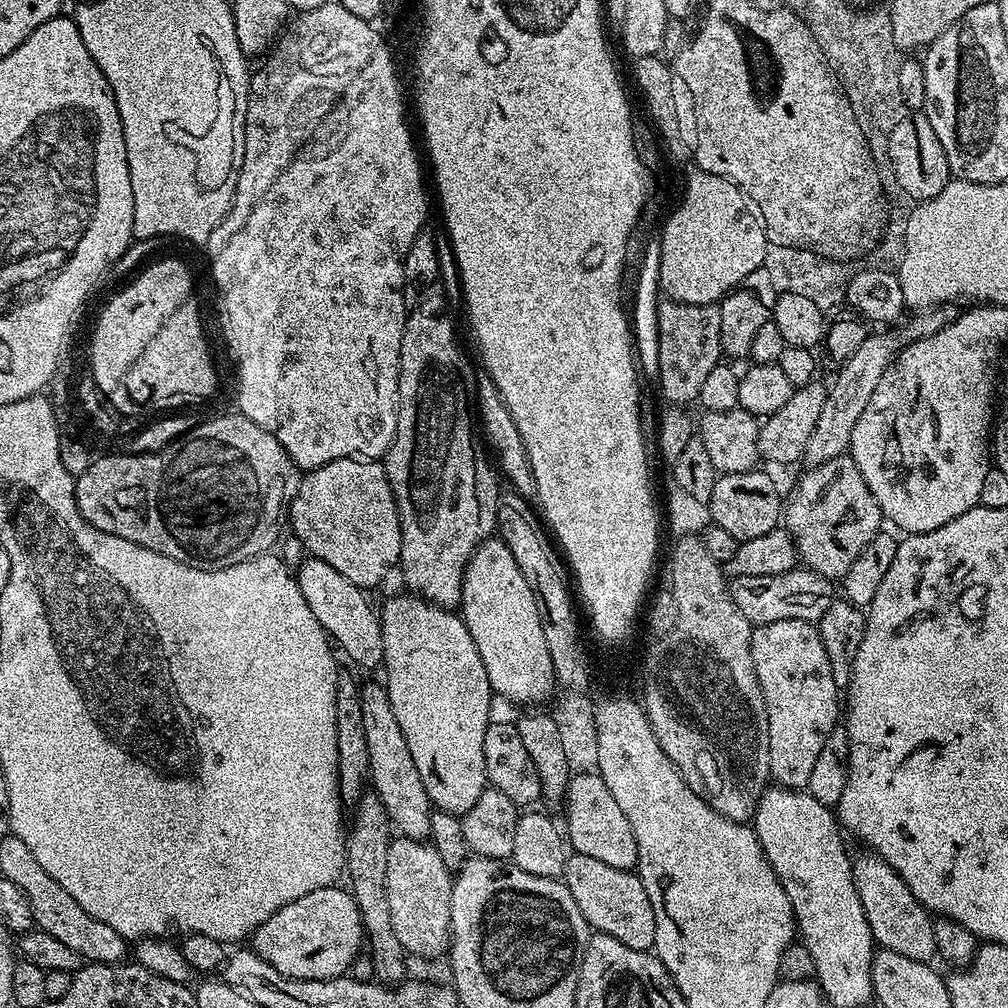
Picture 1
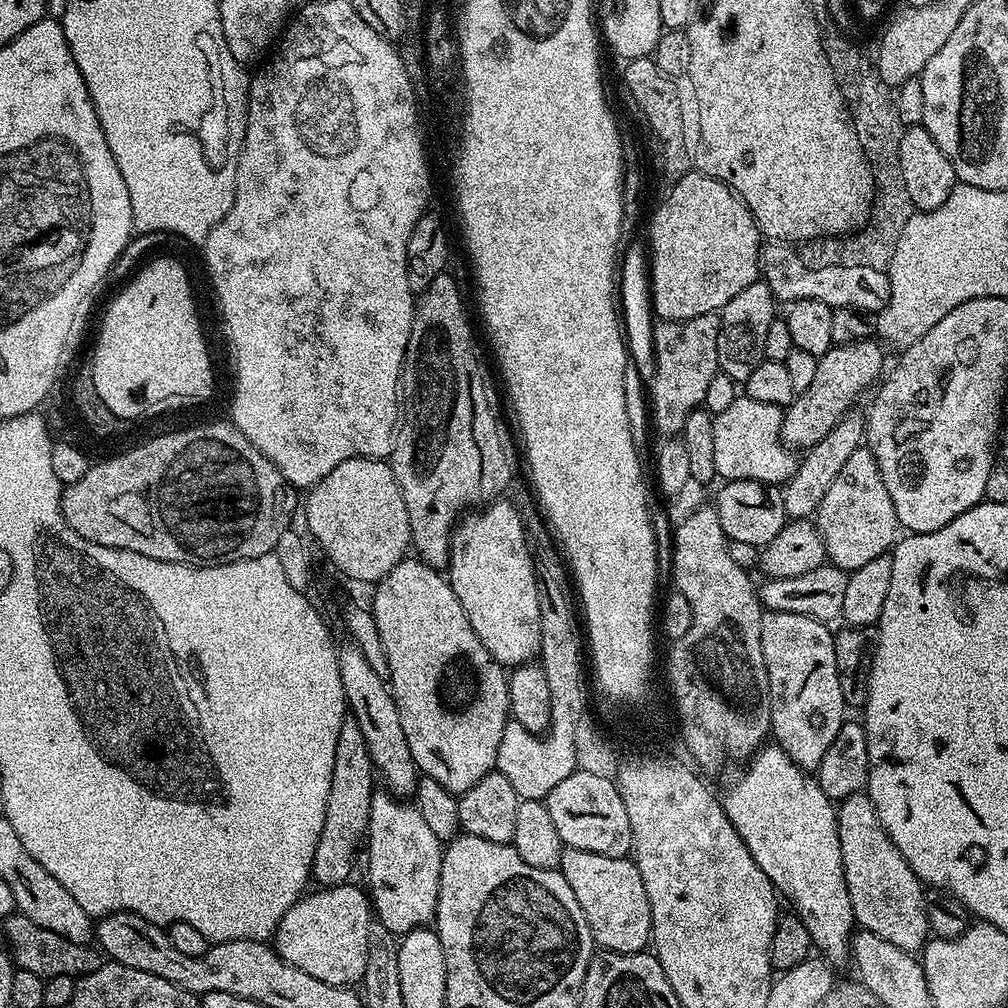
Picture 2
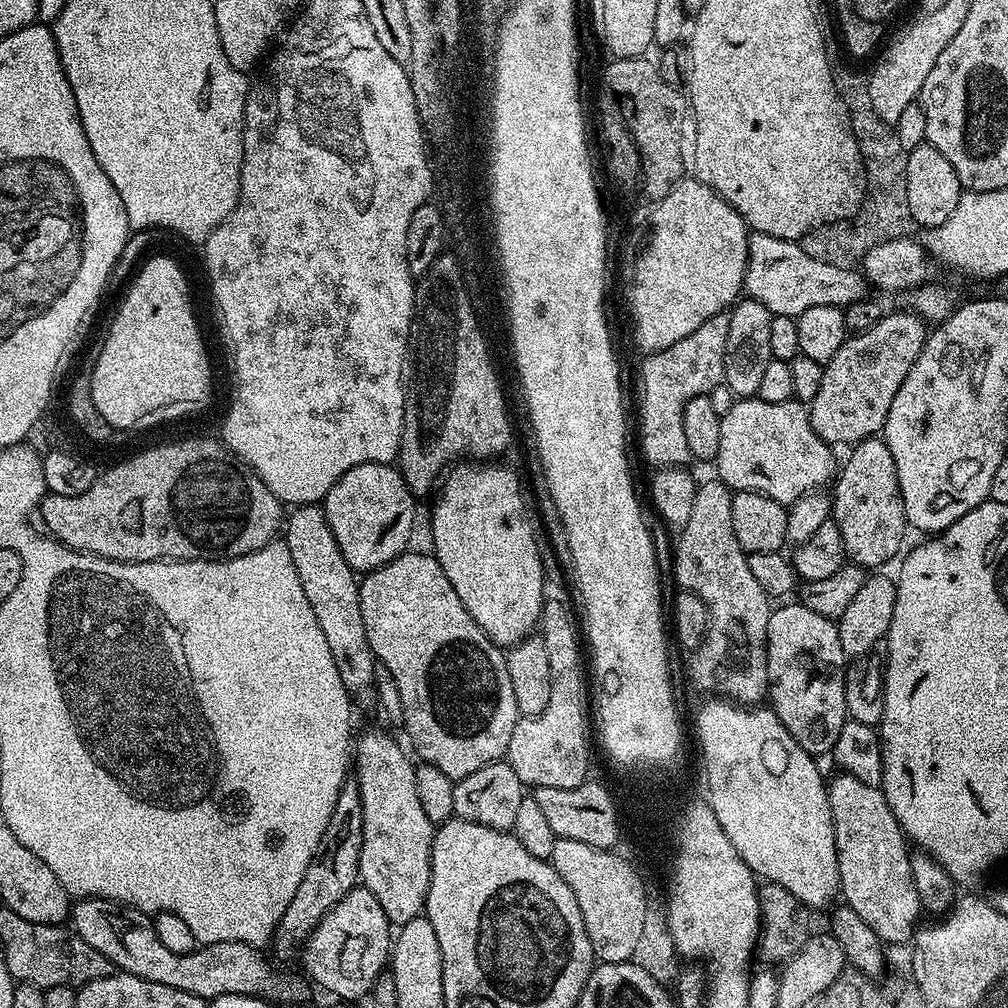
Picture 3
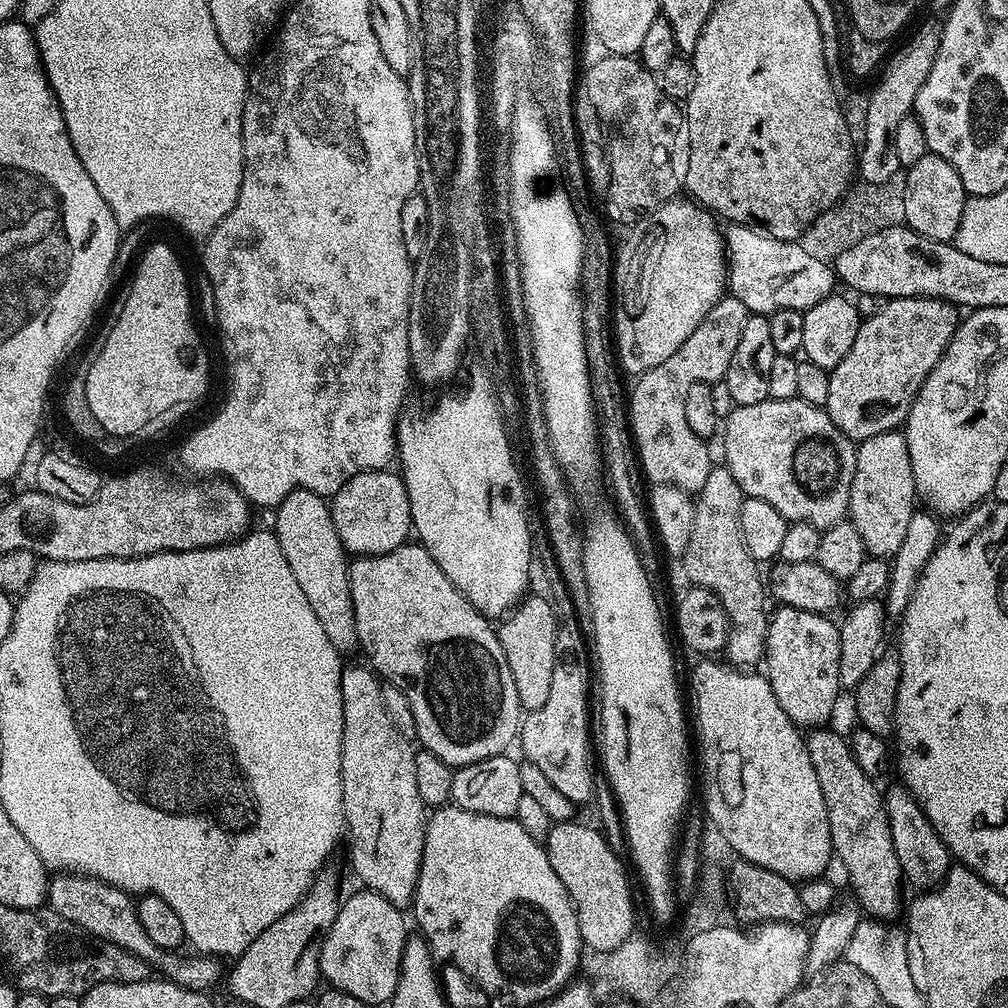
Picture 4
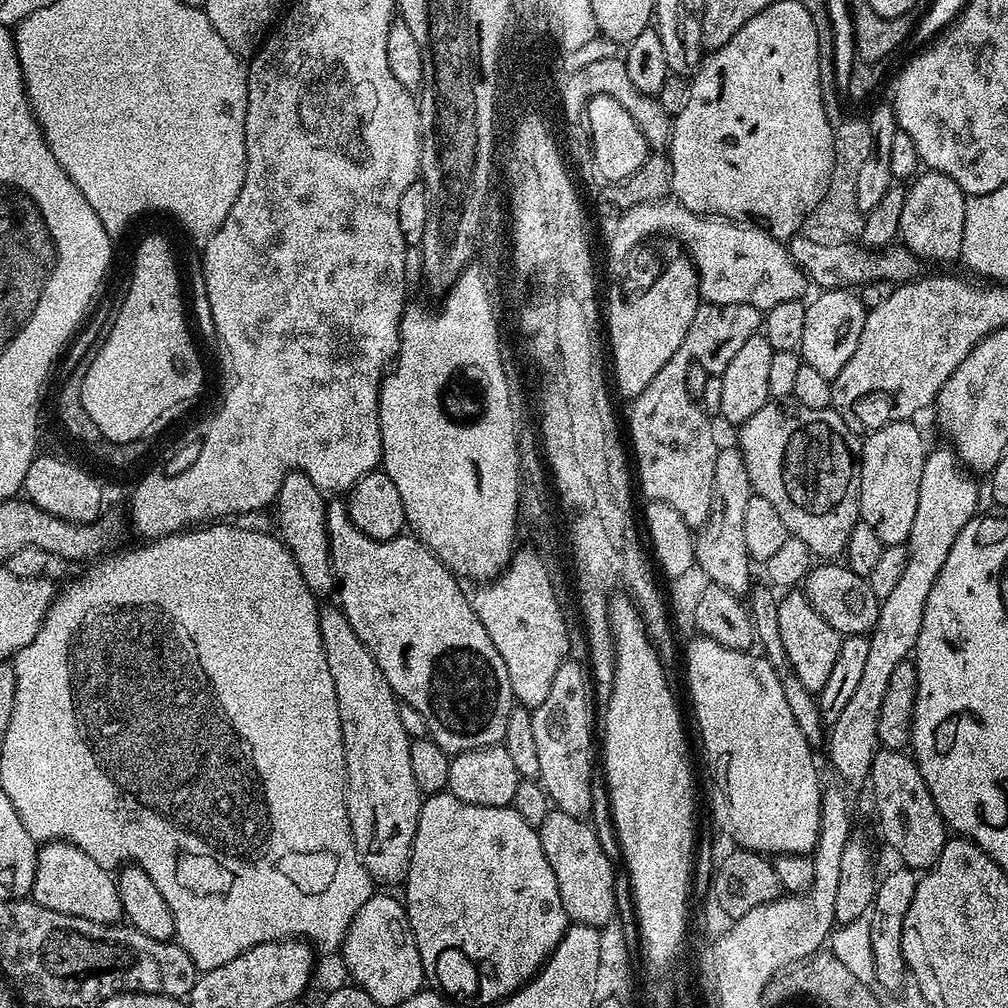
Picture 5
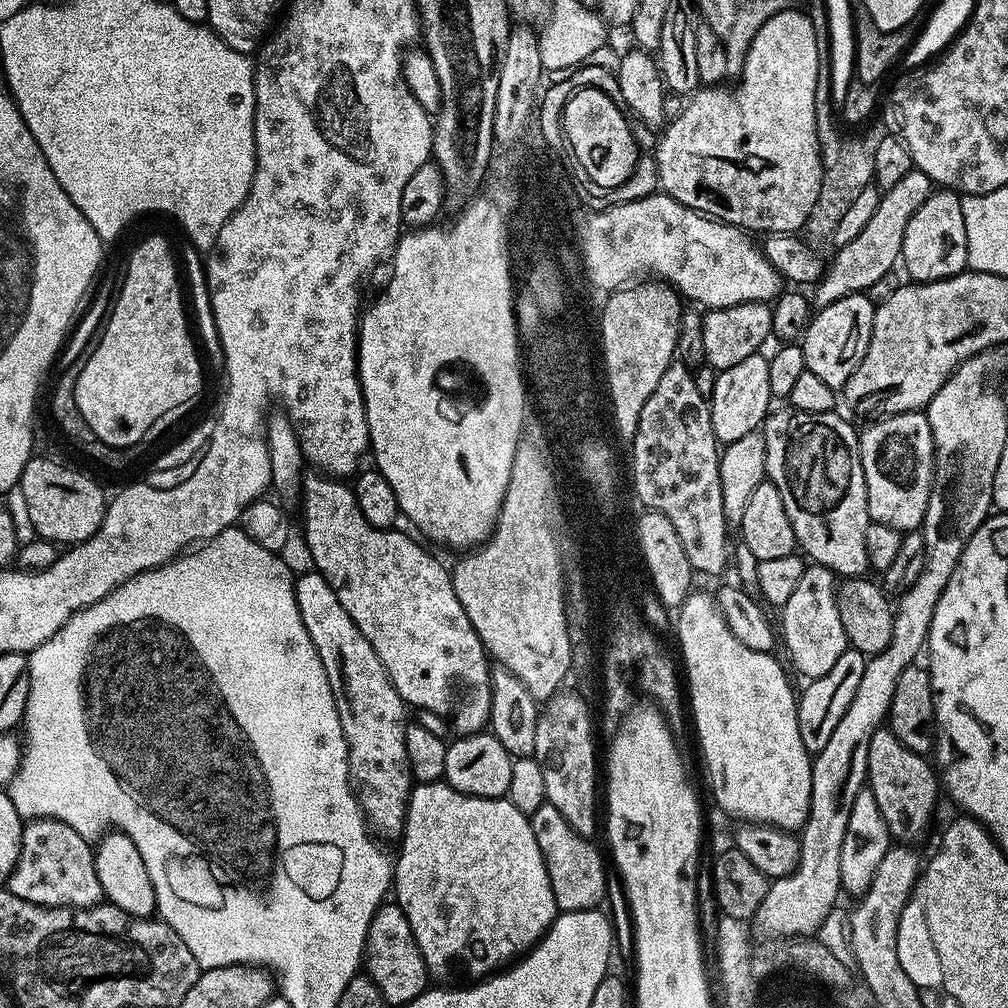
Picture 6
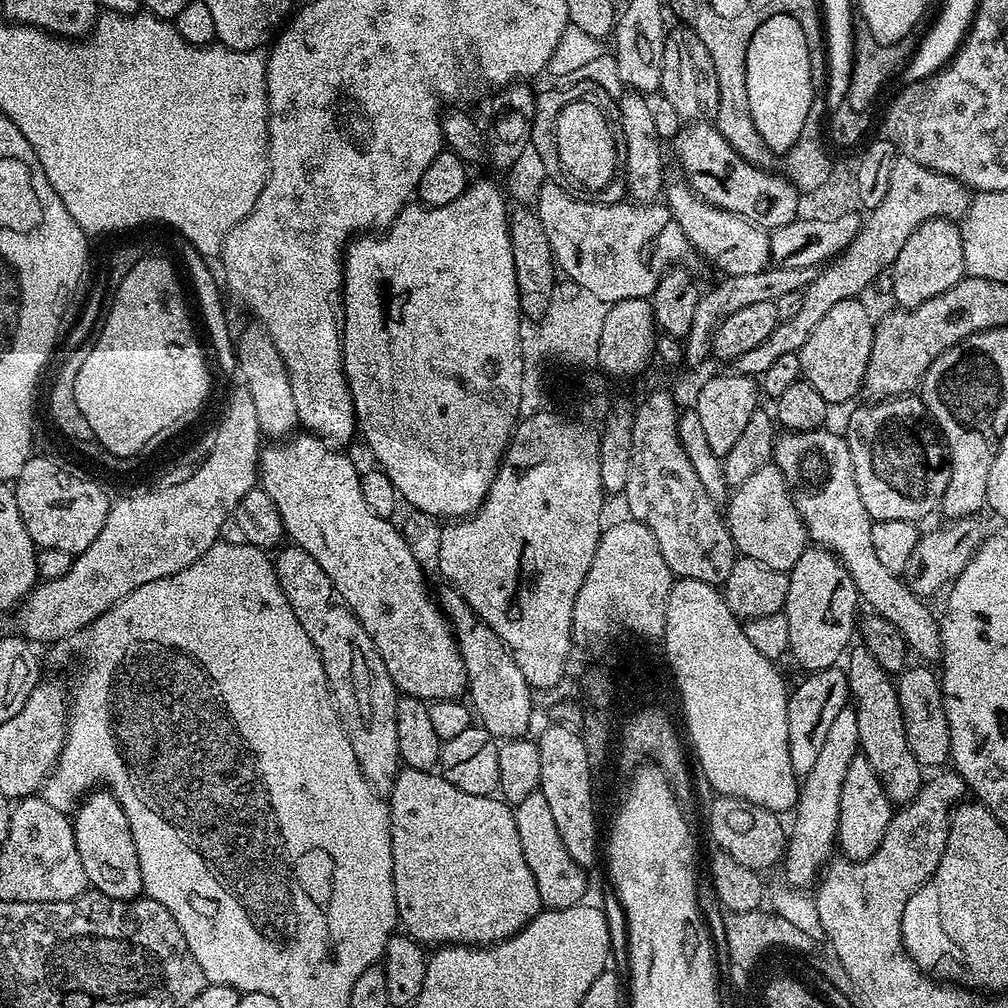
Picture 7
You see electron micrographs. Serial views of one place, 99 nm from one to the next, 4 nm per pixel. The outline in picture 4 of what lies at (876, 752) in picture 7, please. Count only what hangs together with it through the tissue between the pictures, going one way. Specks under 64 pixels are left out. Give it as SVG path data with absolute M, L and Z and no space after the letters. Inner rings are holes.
M895 786L883 793L885 812L889 818L890 835L894 851L901 863L903 879L913 884L916 890L931 890L940 887L950 867L950 853L935 826L926 818L920 803L908 793L907 788Z

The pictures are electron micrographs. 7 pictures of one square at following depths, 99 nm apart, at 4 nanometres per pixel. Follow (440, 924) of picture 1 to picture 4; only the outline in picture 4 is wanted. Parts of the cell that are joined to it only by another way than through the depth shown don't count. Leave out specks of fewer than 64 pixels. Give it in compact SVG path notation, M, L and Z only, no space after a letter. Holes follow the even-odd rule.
M352 664L349 668L347 665L340 674L340 689L342 690L342 702L344 703L344 709L342 710L342 802L344 803L346 836L347 839L352 839L352 868L356 871L357 878L364 883L361 885L369 892L382 894L382 898L386 898L386 902L390 902L395 908L404 910L407 909L407 904L409 907L413 903L416 894L416 883L422 866L422 850L424 849L426 806L418 795L418 781L414 778L414 758L417 749L414 747L413 741L402 738L402 734L398 734L394 722L390 722L390 714L386 714L386 702L382 702L382 681L380 677L376 675L371 667L361 664Z

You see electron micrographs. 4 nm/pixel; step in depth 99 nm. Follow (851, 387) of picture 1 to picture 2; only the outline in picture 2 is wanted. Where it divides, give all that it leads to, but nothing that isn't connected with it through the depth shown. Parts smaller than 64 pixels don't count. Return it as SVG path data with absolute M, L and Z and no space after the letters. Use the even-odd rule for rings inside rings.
M853 410L840 421L822 442L818 442L814 447L807 449L803 453L802 459L796 468L796 473L792 479L783 485L784 494L784 515L788 520L807 520L815 517L816 510L819 508L822 498L826 498L826 490L830 490L830 482L838 478L842 466L858 450L866 440L866 420L863 415L859 416L859 411Z

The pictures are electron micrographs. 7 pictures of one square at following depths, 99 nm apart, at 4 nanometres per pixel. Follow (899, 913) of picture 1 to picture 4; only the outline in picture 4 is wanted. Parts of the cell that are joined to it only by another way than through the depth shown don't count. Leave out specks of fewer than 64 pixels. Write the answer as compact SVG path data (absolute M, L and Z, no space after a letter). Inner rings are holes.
M826 726L811 729L805 735L805 744L826 802L833 851L848 867L852 894L861 909L873 919L887 920L900 906L904 879L894 851L883 795L855 760L849 741L830 729Z

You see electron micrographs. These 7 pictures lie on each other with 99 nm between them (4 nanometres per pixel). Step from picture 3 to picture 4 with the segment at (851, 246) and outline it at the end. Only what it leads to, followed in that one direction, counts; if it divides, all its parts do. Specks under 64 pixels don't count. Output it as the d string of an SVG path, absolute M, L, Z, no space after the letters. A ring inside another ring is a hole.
M864 186L861 192L853 191L834 207L828 208L813 224L804 229L798 243L813 258L825 262L835 261L842 250L850 250L854 242L862 242L880 228L890 228L904 224L904 198L899 191L891 192L888 186Z

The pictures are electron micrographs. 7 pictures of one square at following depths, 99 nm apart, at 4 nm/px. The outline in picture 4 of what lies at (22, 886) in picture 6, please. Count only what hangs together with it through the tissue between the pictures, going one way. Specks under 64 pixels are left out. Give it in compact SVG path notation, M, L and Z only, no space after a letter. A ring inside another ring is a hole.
M56 874L48 881L47 907L66 918L72 925L89 937L105 940L114 946L122 946L130 954L142 958L153 969L156 968L161 977L172 983L189 988L195 992L208 992L216 983L221 983L221 961L215 956L192 954L189 960L183 960L176 950L159 948L150 942L142 922L138 922L136 900L120 888L102 882L96 876L81 876L79 874Z

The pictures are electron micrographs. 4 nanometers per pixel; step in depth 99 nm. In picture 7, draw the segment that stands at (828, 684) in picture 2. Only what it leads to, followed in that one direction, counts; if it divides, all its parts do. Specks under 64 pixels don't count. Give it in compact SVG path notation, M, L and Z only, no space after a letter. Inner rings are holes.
M805 548L802 558L794 562L788 573L786 602L782 609L790 622L790 656L808 668L804 670L809 673L837 667L853 643L852 636L854 640L854 629L858 624L856 604L860 603L860 593L856 591L854 578L850 578L844 563L827 548Z

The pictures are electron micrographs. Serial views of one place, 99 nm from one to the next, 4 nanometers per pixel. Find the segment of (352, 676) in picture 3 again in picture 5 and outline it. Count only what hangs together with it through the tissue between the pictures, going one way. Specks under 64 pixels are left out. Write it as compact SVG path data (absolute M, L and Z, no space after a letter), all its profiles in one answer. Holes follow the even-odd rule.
M290 471L284 476L282 486L276 495L274 505L276 524L280 527L279 539L290 550L294 562L300 568L302 578L309 592L323 598L328 591L337 587L336 574L332 570L332 555L328 546L326 526L326 496L306 474Z

